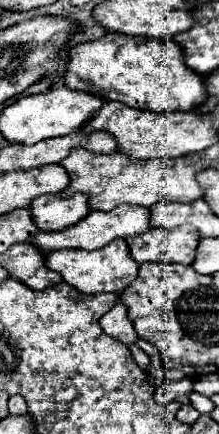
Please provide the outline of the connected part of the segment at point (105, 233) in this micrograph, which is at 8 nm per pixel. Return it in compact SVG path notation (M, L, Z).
M121 204L111 212L89 212L83 220L79 220L75 226L55 232L55 234L43 234L37 232L31 240L31 244L41 250L43 254L49 254L53 250L61 248L79 248L79 250L97 250L113 242L115 238L129 238L141 232L149 230L149 210L143 206L131 206L131 204Z

